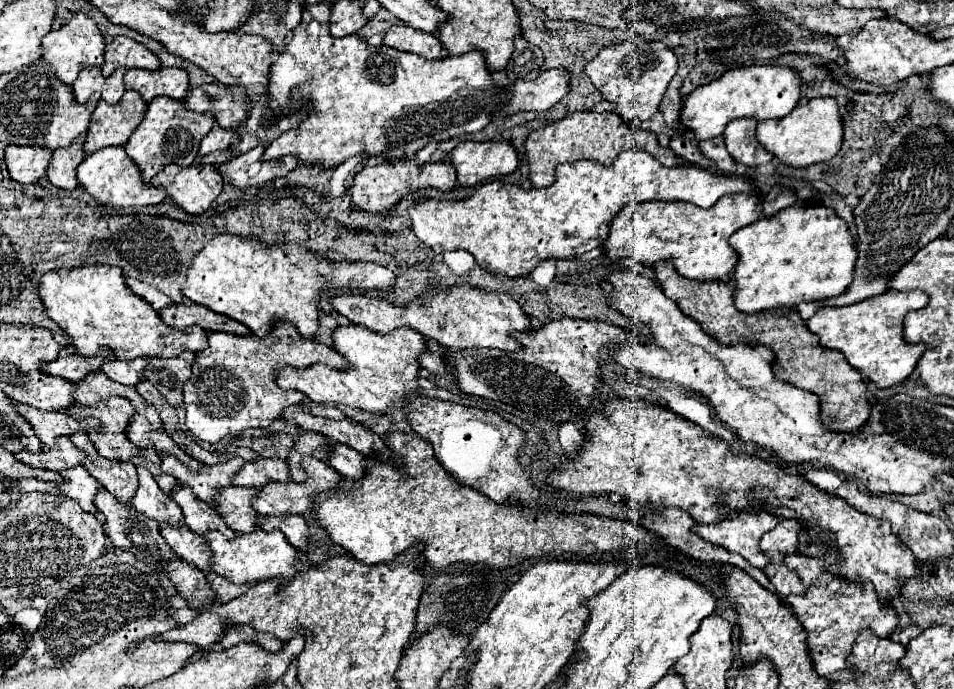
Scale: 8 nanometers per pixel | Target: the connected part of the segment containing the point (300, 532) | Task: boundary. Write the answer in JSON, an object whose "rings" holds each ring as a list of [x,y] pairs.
{"rings":[[[259,516],[259,526],[265,532],[271,532],[273,528],[281,530],[285,538],[299,550],[309,548],[309,526],[301,516],[283,516],[283,518]]]}

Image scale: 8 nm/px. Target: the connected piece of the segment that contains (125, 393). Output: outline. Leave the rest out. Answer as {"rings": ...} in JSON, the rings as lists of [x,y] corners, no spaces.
{"rings":[[[95,372],[95,374],[89,374],[87,378],[83,378],[83,380],[79,382],[79,390],[75,392],[75,400],[77,400],[79,404],[85,404],[85,406],[97,406],[101,400],[107,400],[109,396],[121,396],[121,398],[131,400],[131,402],[135,404],[137,412],[139,412],[141,416],[145,416],[155,430],[163,430],[163,422],[161,422],[155,406],[147,404],[135,388],[123,386],[123,384],[111,380],[111,378],[109,378],[107,374],[103,374],[103,372]]]}

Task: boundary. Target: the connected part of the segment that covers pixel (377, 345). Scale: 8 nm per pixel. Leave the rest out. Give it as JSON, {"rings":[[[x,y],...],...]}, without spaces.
{"rings":[[[339,326],[333,332],[335,350],[351,362],[351,370],[333,370],[325,364],[315,364],[305,370],[285,368],[277,376],[277,384],[283,390],[299,390],[315,404],[333,404],[333,406],[351,406],[357,410],[367,410],[371,414],[387,414],[399,402],[405,402],[419,392],[419,358],[427,352],[427,340],[415,330],[399,328],[387,336],[375,334],[363,326]]]}

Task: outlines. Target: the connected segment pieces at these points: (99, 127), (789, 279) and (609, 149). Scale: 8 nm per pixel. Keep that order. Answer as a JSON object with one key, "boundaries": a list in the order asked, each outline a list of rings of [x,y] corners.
{"boundaries":[[[[127,90],[123,94],[123,98],[119,100],[119,104],[110,105],[100,99],[93,116],[91,116],[91,126],[87,130],[87,138],[85,144],[83,144],[85,153],[92,154],[109,146],[123,146],[129,140],[129,136],[133,134],[133,130],[141,124],[141,120],[145,116],[145,110],[147,110],[147,106],[145,106],[143,98],[135,90]]],[[[795,204],[771,218],[739,228],[729,244],[737,250],[735,306],[745,314],[777,308],[795,310],[801,302],[817,302],[843,294],[853,280],[857,252],[847,224],[825,206]]],[[[575,112],[569,114],[541,130],[533,130],[525,142],[525,152],[529,160],[529,180],[535,188],[547,188],[553,180],[553,170],[557,164],[563,162],[575,162],[575,160],[595,160],[601,164],[611,164],[617,154],[625,148],[631,150],[645,150],[655,152],[657,160],[665,160],[665,166],[675,166],[679,160],[675,160],[673,152],[669,148],[661,148],[657,144],[655,134],[639,128],[631,128],[629,124],[621,122],[621,118],[615,112]]]]}

